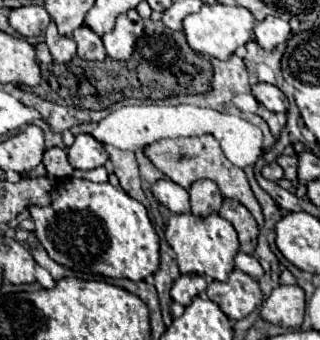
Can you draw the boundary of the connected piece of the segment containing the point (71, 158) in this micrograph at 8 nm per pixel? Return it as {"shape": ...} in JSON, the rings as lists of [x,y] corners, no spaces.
{"shape":[[[78,134],[74,144],[68,148],[68,162],[76,170],[94,170],[98,166],[104,166],[106,160],[108,152],[90,134]]]}

